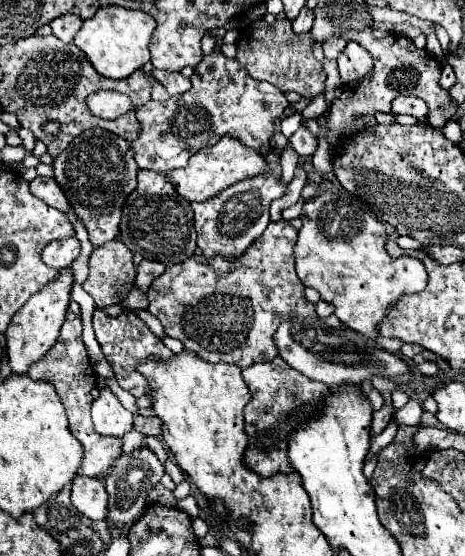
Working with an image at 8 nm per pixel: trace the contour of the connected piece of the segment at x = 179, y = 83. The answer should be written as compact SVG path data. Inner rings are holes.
M154 69L151 74L168 90L170 96L174 94L182 94L186 90L190 90L190 80L184 78L180 72L166 72Z

